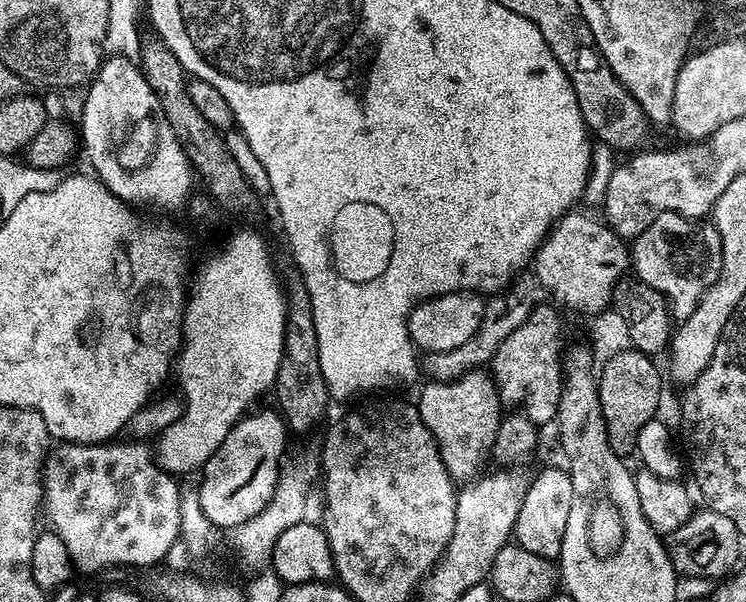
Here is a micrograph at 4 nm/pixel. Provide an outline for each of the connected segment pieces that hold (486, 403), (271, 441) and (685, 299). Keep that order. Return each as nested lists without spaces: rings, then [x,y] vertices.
[[[487,371],[467,372],[459,380],[428,382],[418,401],[422,422],[432,431],[448,473],[457,482],[472,482],[489,467],[502,419],[496,381]]]
[[[279,411],[252,415],[245,415],[243,420],[232,427],[203,473],[202,493],[206,518],[220,530],[235,530],[264,514],[264,509],[274,498],[275,488],[281,484],[280,463],[288,448],[290,429]]]
[[[667,212],[659,216],[641,236],[635,237],[630,248],[630,264],[640,275],[639,283],[658,290],[658,294],[667,300],[673,317],[682,322],[694,314],[704,289],[720,275],[722,242],[715,224]]]

